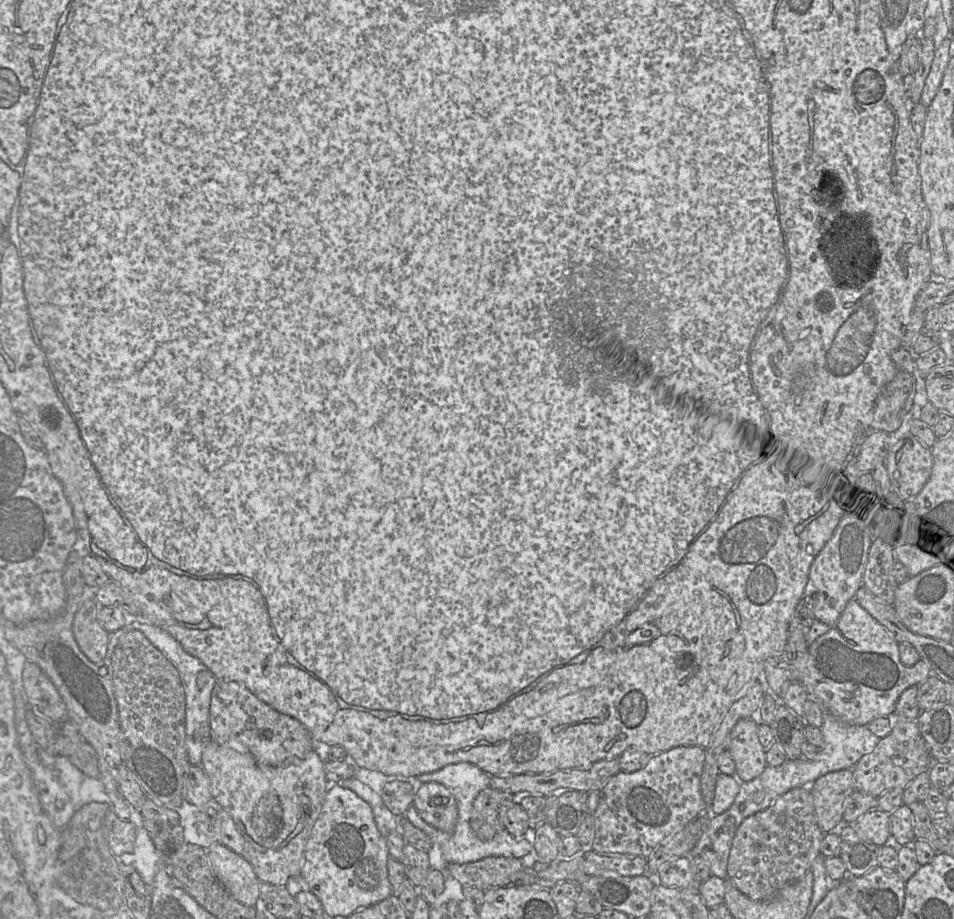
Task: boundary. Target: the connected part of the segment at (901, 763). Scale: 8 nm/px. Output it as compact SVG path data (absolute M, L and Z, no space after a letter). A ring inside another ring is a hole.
M893 714L890 734L880 739L873 751L862 756L853 767L855 789L877 798L891 789L905 789L916 776L928 772L933 763L917 722Z

